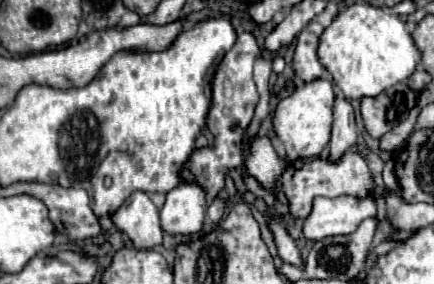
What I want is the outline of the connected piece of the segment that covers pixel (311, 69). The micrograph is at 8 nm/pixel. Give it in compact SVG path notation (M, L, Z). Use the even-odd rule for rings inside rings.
M314 19L298 35L298 45L294 51L294 73L302 81L320 79L324 73L324 65L318 59L318 43L320 43L322 31L324 31L324 25L320 25L318 19Z

